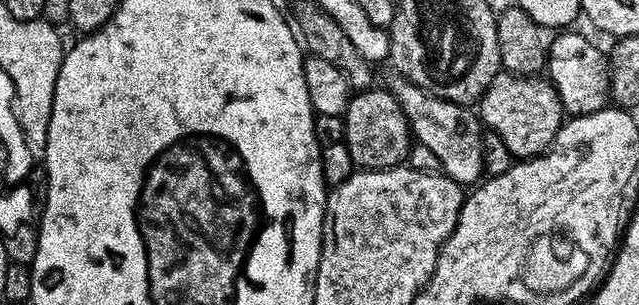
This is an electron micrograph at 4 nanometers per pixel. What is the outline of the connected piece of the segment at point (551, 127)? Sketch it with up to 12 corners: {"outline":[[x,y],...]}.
{"outline":[[503,71],[480,96],[483,128],[539,157],[566,120],[551,81]]}

